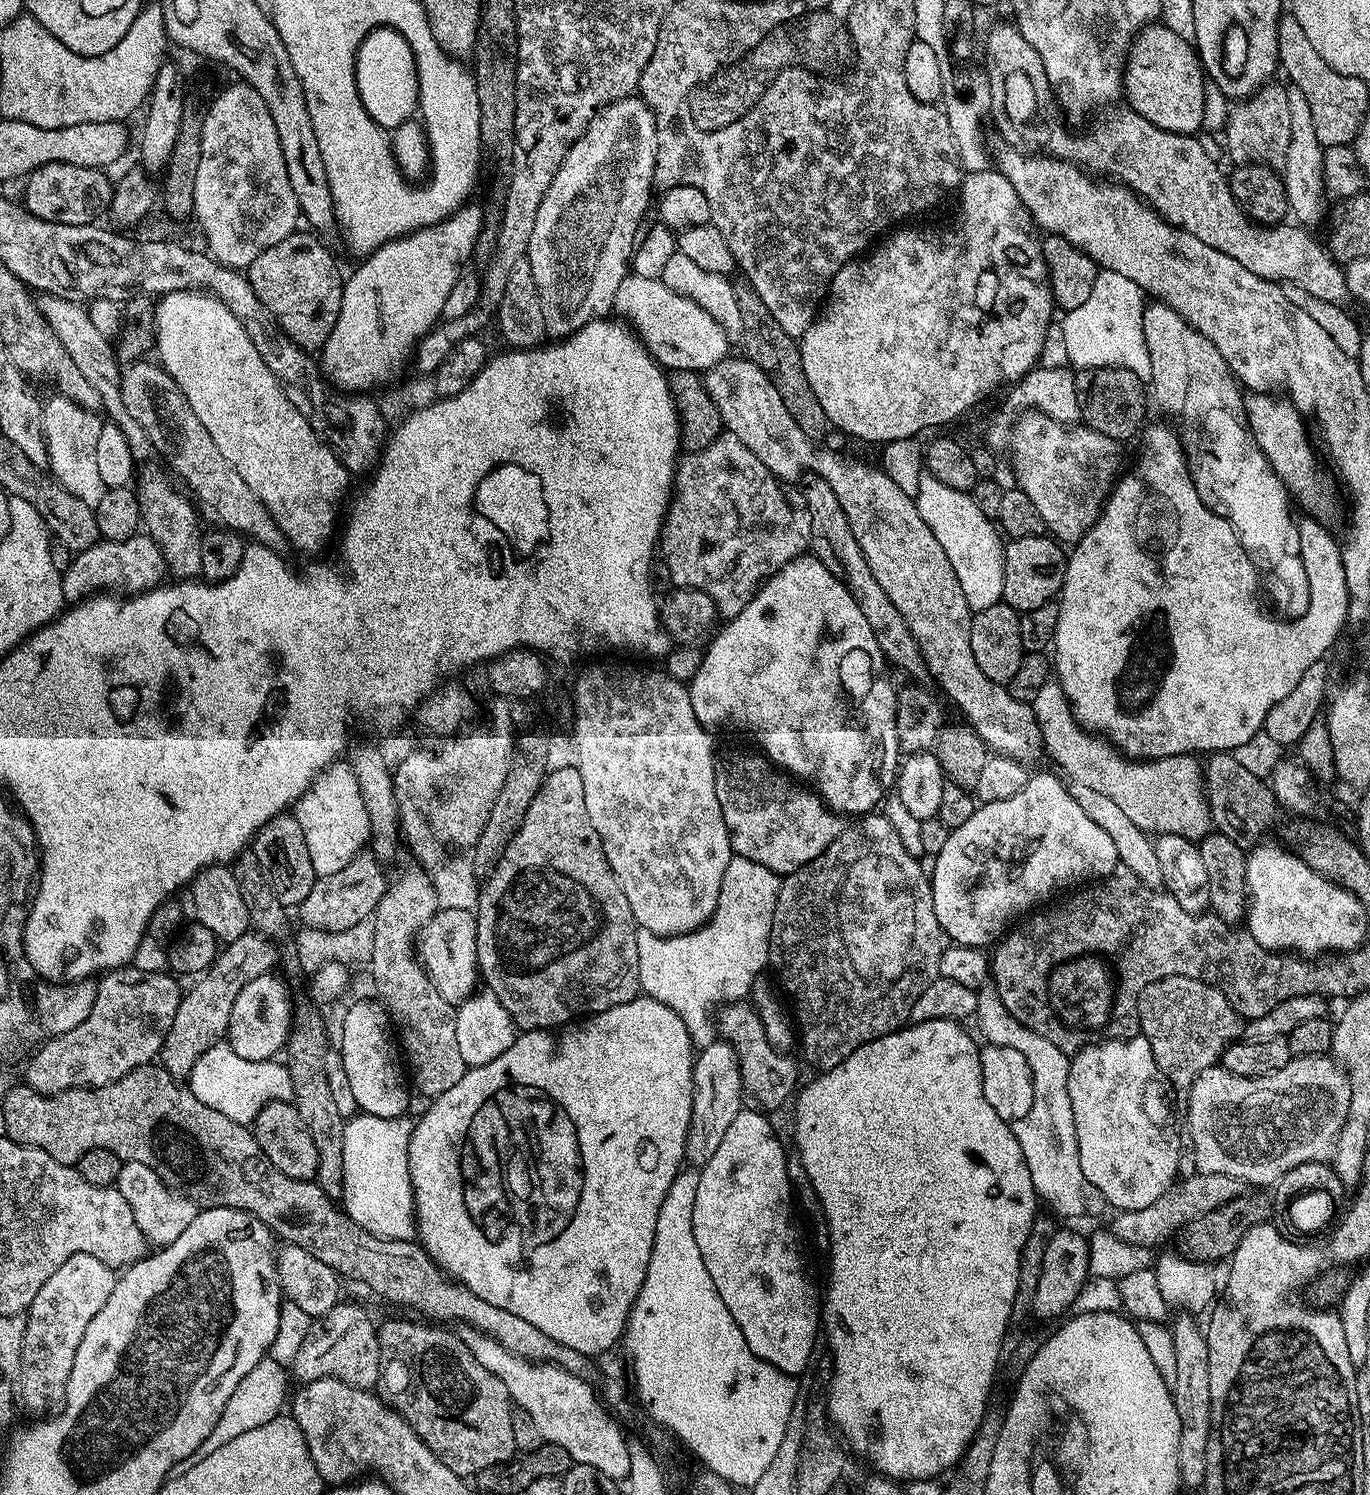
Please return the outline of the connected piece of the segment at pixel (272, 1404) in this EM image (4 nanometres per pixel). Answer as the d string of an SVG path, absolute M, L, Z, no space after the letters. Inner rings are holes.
M269 1356L264 1357L258 1362L258 1365L254 1366L254 1370L250 1370L250 1373L246 1374L245 1378L238 1384L234 1393L230 1396L230 1400L226 1402L226 1406L223 1408L222 1418L218 1420L214 1430L210 1432L209 1437L202 1442L201 1446L198 1446L197 1450L194 1450L193 1454L190 1454L189 1458L184 1458L182 1462L178 1462L175 1467L170 1470L169 1479L180 1478L187 1471L203 1461L208 1455L214 1454L219 1447L226 1446L227 1442L230 1442L233 1438L238 1438L241 1434L246 1434L249 1430L254 1430L255 1427L262 1426L263 1423L267 1423L273 1420L274 1417L281 1415L283 1411L283 1404L285 1407L288 1393L286 1394L286 1374L288 1378L288 1372L285 1365L276 1362Z

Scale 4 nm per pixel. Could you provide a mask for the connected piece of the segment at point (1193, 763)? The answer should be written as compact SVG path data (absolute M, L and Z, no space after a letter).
M1050 678L1046 686L1038 690L1030 703L1042 734L1043 751L1046 756L1048 752L1049 758L1071 783L1090 786L1090 790L1110 798L1143 832L1178 834L1199 842L1213 831L1208 797L1204 795L1202 764L1196 761L1199 759L1195 755L1157 760L1134 760L1125 756L1103 736L1089 732L1076 721L1066 694L1055 678Z

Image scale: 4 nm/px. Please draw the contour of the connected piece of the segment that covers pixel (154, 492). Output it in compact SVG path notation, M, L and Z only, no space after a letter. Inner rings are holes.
M141 467L134 476L134 491L140 507L143 531L151 536L162 550L169 573L177 581L183 582L199 577L202 570L203 538L200 520L196 517L196 510L192 506L193 501L179 487L171 488L158 469L143 468Z

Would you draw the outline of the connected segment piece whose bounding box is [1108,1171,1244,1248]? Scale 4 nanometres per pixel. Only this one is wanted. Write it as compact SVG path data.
M1197 1171L1192 1176L1177 1179L1167 1188L1166 1193L1162 1194L1157 1201L1146 1206L1145 1209L1119 1211L1112 1224L1109 1224L1108 1230L1116 1238L1126 1241L1126 1243L1152 1248L1154 1244L1164 1241L1174 1232L1179 1233L1188 1223L1213 1212L1214 1209L1220 1208L1226 1202L1232 1201L1234 1197L1243 1195L1243 1192L1243 1181L1234 1178L1232 1175L1206 1174Z

